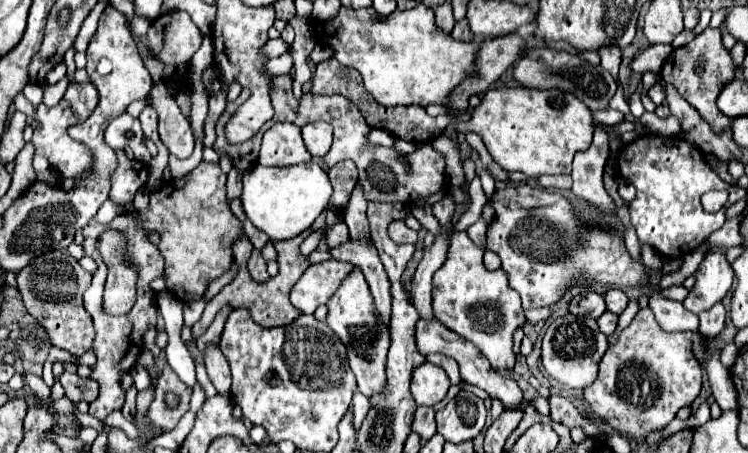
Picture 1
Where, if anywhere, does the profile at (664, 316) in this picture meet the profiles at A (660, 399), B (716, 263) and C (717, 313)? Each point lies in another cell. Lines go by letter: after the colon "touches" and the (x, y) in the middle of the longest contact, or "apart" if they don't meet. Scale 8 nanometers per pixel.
A: touches (666, 330)
B: touches (688, 310)
C: touches (698, 322)

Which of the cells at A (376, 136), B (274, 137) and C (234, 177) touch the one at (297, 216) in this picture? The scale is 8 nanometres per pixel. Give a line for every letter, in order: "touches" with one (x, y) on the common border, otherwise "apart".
A: apart
B: touches (283, 166)
C: touches (242, 185)

